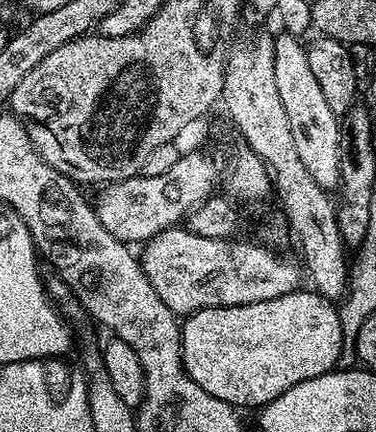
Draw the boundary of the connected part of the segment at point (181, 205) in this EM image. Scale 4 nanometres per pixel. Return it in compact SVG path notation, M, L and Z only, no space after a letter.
M173 164L161 176L145 176L142 172L120 182L102 187L99 199L94 199L95 215L117 240L128 244L145 244L163 230L178 227L195 210L195 198L179 198L179 166Z

